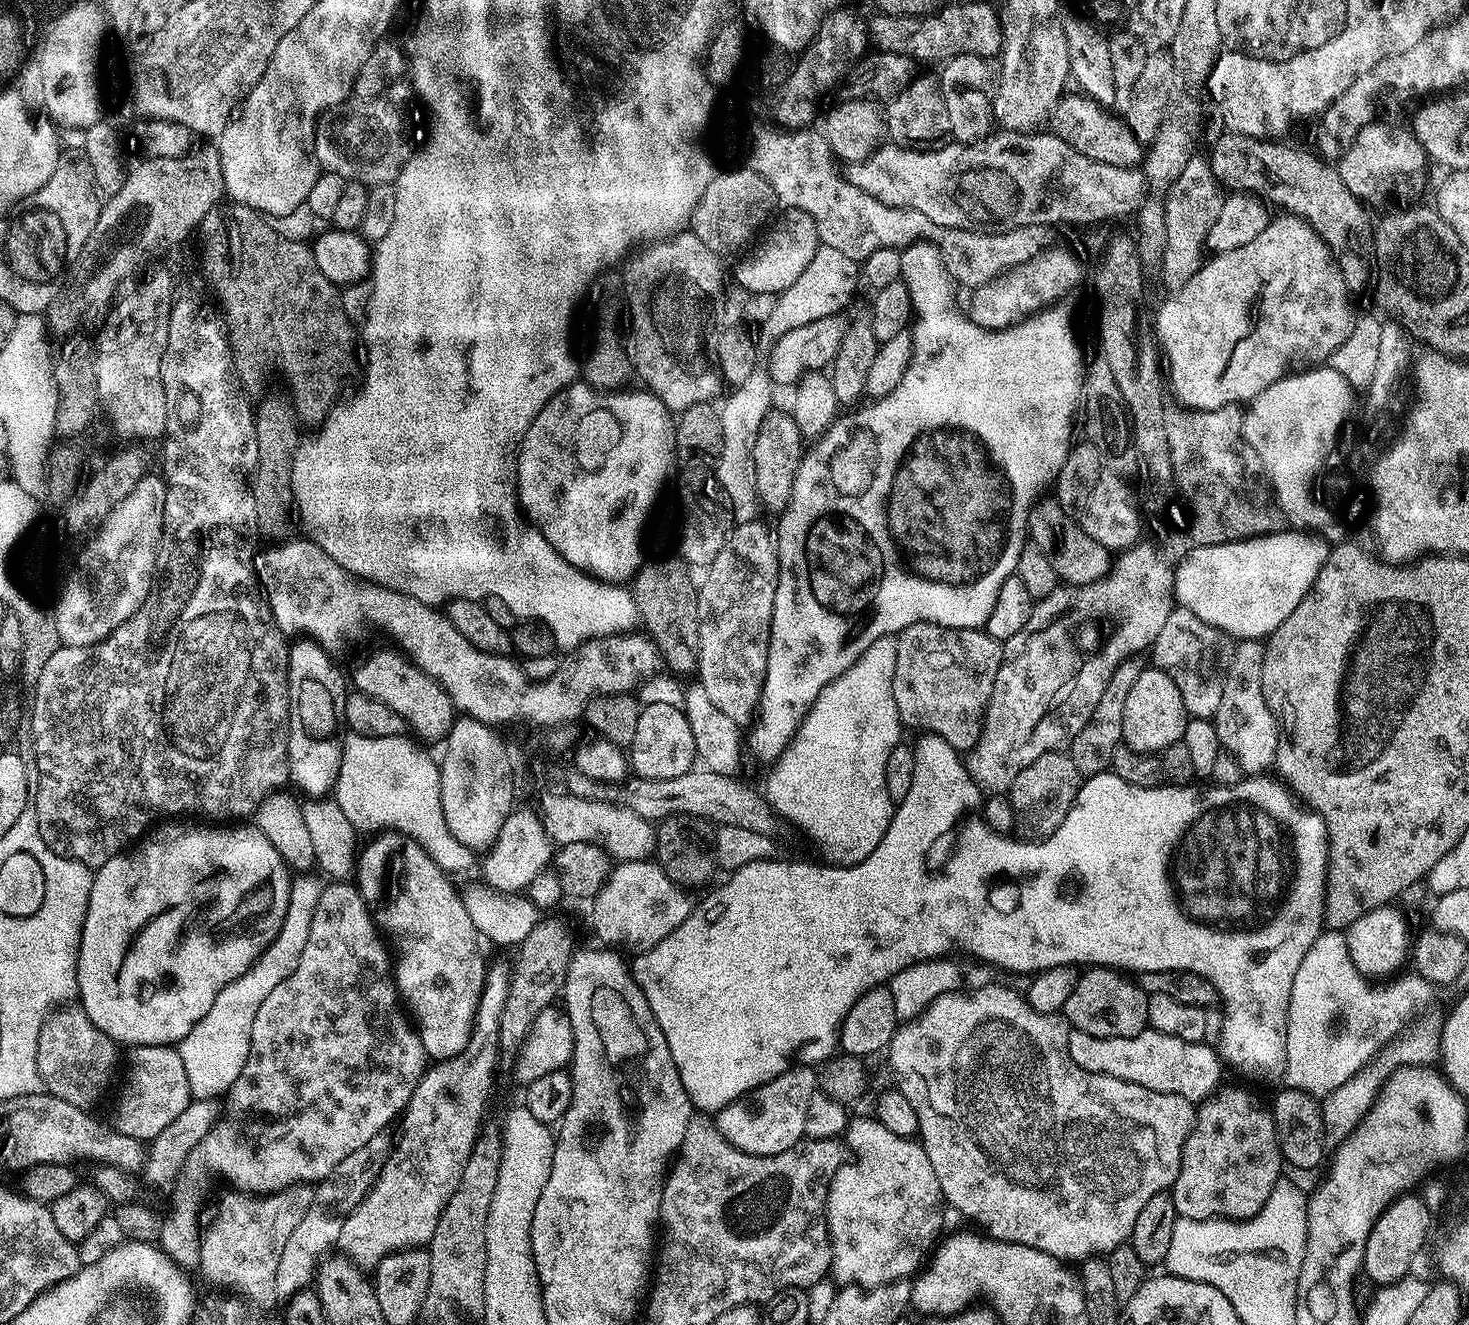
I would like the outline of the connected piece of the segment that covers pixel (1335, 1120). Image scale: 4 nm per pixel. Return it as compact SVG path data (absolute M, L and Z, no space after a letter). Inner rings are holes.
M1409 1031L1407 1035L1399 1039L1398 1043L1385 1048L1371 1063L1360 1070L1354 1078L1350 1078L1342 1086L1338 1086L1338 1090L1334 1090L1329 1096L1323 1097L1324 1139L1329 1145L1339 1146L1360 1125L1367 1115L1368 1109L1372 1107L1372 1103L1380 1095L1380 1089L1384 1087L1397 1068L1432 1066L1437 1063L1440 1048L1439 1035L1435 1031L1414 1031Z

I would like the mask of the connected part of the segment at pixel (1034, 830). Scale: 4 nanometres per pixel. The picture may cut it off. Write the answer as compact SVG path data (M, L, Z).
M1067 751L1047 752L1042 758L1034 758L1026 770L1022 770L1015 778L1006 795L1012 801L1012 809L1016 814L1016 828L1025 840L1042 840L1066 818L1076 802L1076 790L1082 783L1071 755Z

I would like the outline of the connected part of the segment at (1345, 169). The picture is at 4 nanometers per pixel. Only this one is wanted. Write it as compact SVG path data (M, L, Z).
M1373 122L1364 127L1350 142L1338 162L1342 182L1346 182L1350 194L1354 194L1361 202L1380 200L1390 195L1395 188L1400 192L1410 191L1416 179L1423 174L1424 167L1430 164L1423 146L1407 127L1380 123Z

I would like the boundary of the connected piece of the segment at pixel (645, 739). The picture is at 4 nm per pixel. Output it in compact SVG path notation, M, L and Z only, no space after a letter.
M656 700L648 705L645 703L638 714L638 724L630 747L631 771L637 776L651 780L678 778L693 771L696 763L694 734L690 731L690 722L686 722L683 707L676 705L675 708L664 700Z

